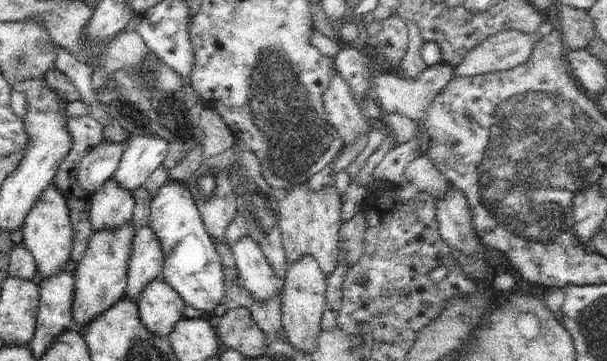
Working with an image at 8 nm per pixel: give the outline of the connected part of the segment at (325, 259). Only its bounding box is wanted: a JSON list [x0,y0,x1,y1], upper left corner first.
[277,183,343,276]

